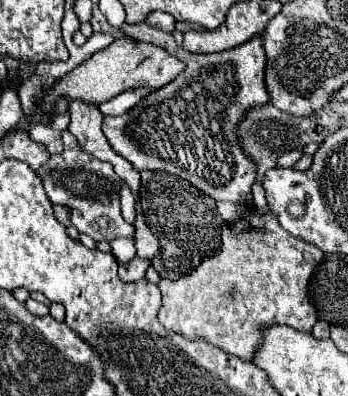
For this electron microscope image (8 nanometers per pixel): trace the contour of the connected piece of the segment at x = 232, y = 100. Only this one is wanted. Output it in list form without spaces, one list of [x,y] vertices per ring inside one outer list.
[[[123,24],[121,32],[133,38],[151,38],[149,42],[181,58],[185,70],[173,82],[147,94],[127,114],[103,118],[103,134],[113,150],[129,160],[135,170],[163,170],[185,178],[213,200],[253,204],[251,186],[257,180],[257,166],[253,158],[245,154],[237,136],[237,126],[249,108],[269,102],[263,76],[265,52],[261,38],[255,36],[219,54],[193,54],[179,46],[173,34],[149,24]]]

